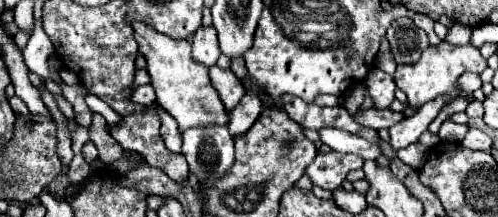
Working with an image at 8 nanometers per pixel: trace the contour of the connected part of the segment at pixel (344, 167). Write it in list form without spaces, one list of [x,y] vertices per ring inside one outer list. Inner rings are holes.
[[[318,152],[314,162],[304,170],[304,174],[312,180],[314,186],[320,186],[324,190],[336,190],[346,174],[350,170],[362,168],[364,160],[358,158],[356,154],[338,154],[338,152]]]

